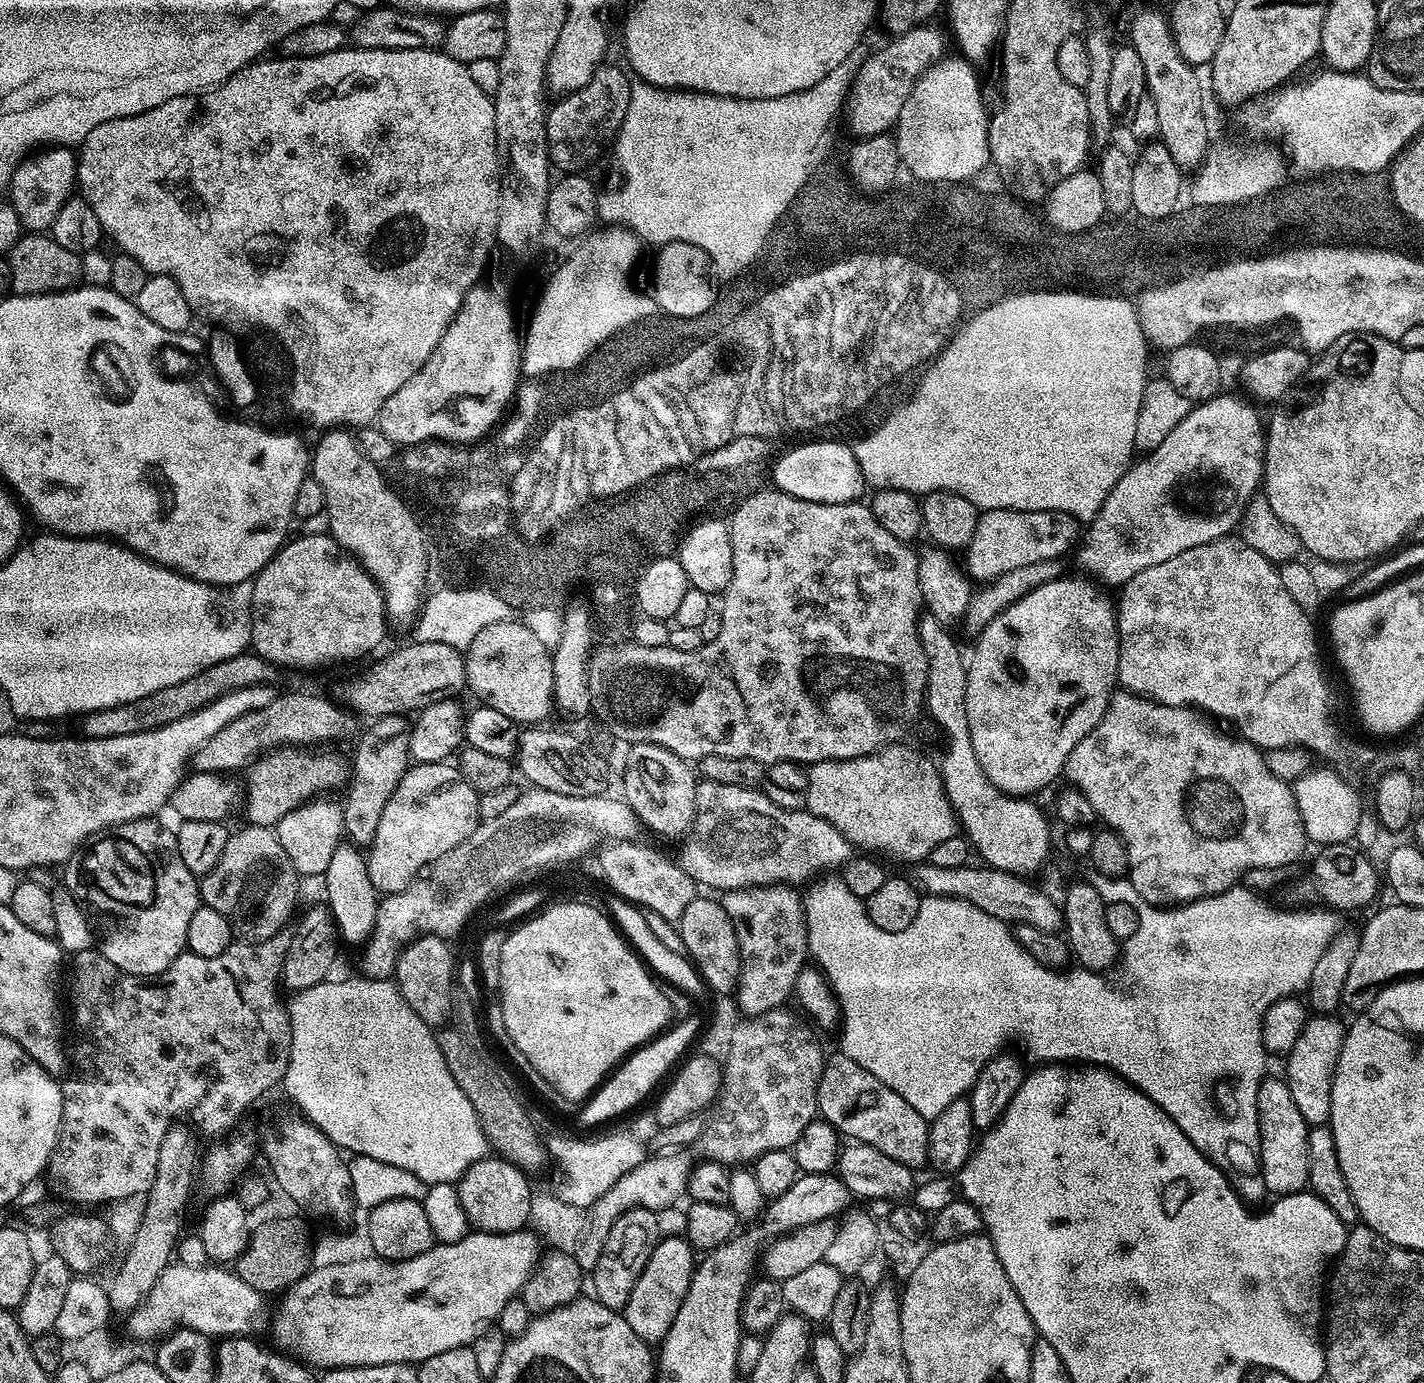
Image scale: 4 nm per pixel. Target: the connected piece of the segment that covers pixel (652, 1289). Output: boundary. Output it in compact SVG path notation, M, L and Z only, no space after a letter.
M664 1238L657 1243L646 1270L642 1270L642 1278L638 1278L630 1293L630 1302L626 1302L622 1309L626 1322L630 1322L630 1330L634 1330L634 1334L638 1334L638 1338L642 1338L649 1346L659 1346L670 1326L674 1326L674 1318L678 1318L678 1310L682 1310L682 1302L692 1281L694 1260L688 1257L690 1245L687 1239L679 1239Z

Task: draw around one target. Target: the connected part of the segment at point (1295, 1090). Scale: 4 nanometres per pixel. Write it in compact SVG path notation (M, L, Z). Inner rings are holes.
M1336 1014L1309 1015L1298 1042L1286 1054L1288 1065L1283 1075L1290 1086L1290 1094L1302 1113L1302 1118L1310 1126L1324 1126L1332 1119L1332 1083L1342 1054L1342 1042L1346 1031L1345 1021L1339 1020Z

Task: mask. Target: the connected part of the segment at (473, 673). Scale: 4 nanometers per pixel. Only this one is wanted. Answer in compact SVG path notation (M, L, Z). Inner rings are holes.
M519 619L494 622L474 634L464 652L466 688L480 699L481 705L506 714L515 724L536 726L554 712L552 654L534 629L520 623Z

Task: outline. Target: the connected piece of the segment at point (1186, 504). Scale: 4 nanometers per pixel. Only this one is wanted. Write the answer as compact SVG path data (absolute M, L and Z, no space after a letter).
M1217 394L1210 400L1197 403L1192 412L1186 414L1186 418L1182 418L1182 422L1178 422L1178 426L1174 426L1174 430L1170 430L1170 434L1166 434L1166 438L1162 438L1162 442L1157 448L1153 448L1151 452L1141 455L1139 459L1129 464L1128 469L1122 474L1122 478L1118 478L1118 482L1110 490L1106 502L1098 510L1096 517L1087 525L1088 533L1085 536L1083 533L1082 543L1079 545L1079 548L1081 548L1076 560L1089 572L1085 572L1089 577L1095 578L1101 585L1116 584L1115 586L1123 586L1126 582L1130 582L1130 578L1134 578L1134 574L1138 574L1150 566L1158 566L1158 562L1167 562L1168 559L1174 558L1174 554L1182 554L1182 550L1190 550L1194 546L1202 546L1215 540L1221 540L1223 536L1237 531L1245 506L1252 501L1252 497L1261 487L1264 478L1266 428L1262 420L1260 424L1259 414L1251 408L1253 405L1247 399L1244 399L1244 401L1239 400L1236 396L1224 395Z

